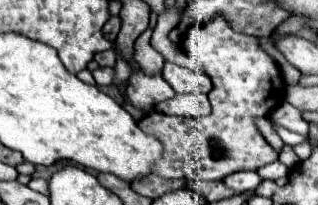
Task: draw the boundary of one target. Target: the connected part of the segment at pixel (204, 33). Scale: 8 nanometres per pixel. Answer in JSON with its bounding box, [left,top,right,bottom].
[138,18,284,180]

